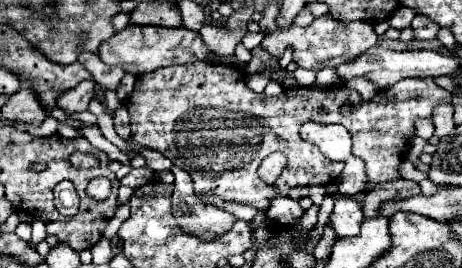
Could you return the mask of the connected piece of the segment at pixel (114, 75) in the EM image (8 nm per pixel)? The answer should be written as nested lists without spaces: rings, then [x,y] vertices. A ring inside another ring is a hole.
[[[82,52],[78,56],[78,62],[92,74],[94,82],[98,82],[102,88],[106,90],[116,90],[122,76],[124,76],[124,70],[122,68],[112,68],[112,66],[106,66],[98,54],[92,54],[92,52]]]

